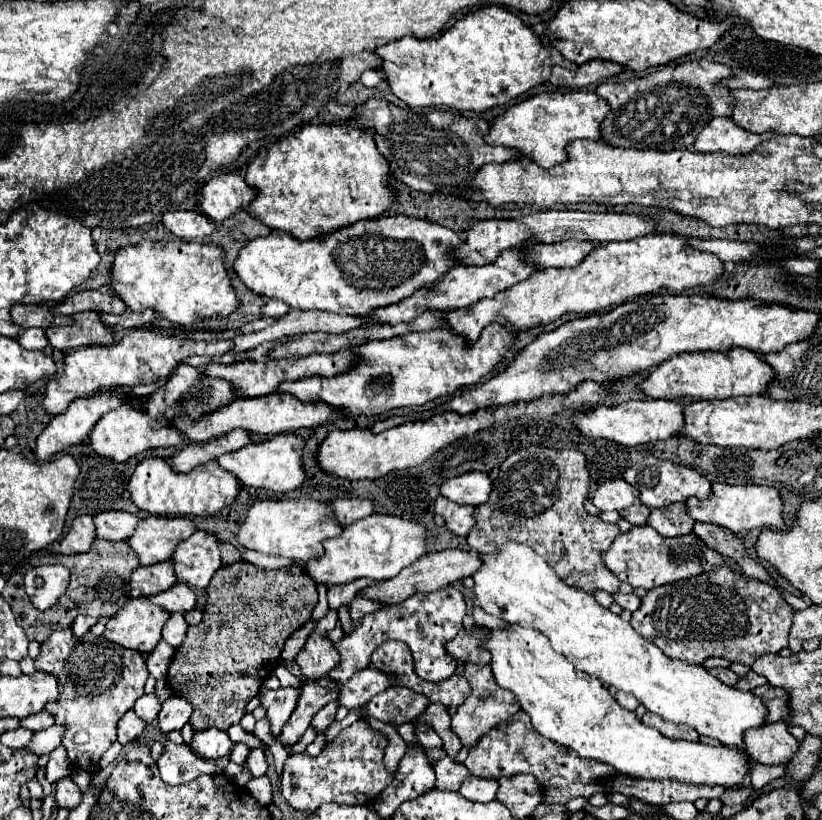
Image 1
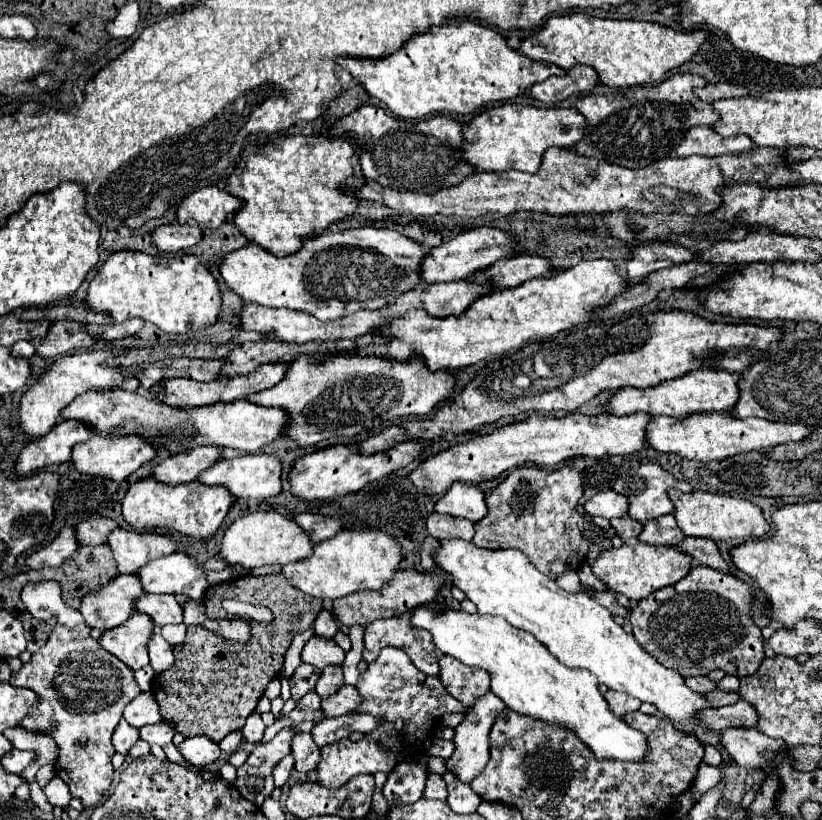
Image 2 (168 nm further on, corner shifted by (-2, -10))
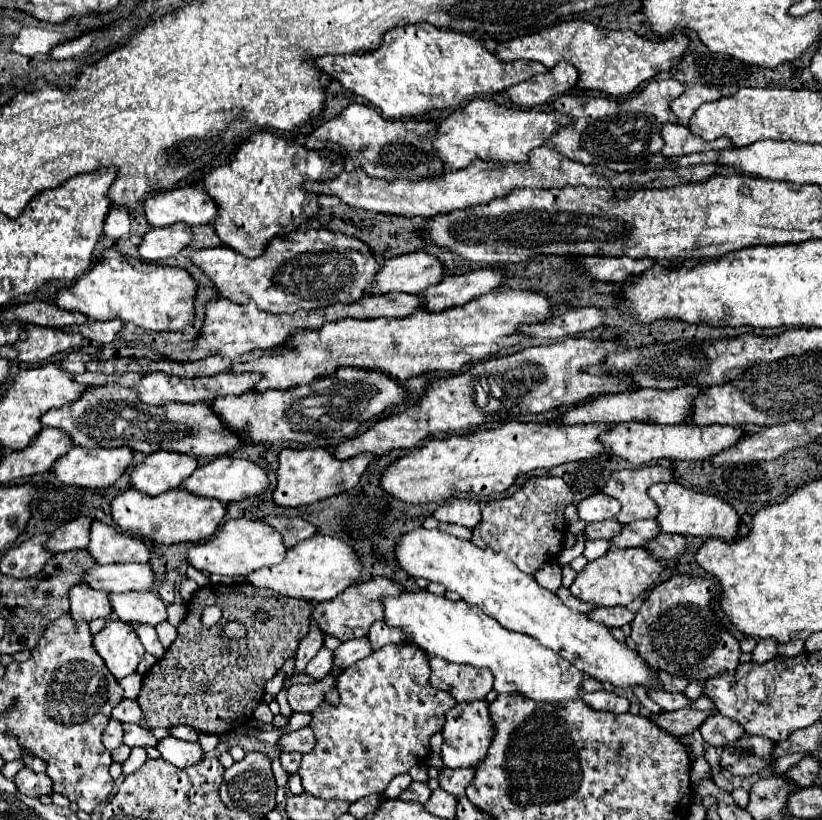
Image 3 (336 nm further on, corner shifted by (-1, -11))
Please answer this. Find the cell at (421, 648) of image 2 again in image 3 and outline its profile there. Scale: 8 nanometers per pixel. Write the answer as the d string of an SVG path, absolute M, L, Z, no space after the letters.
M377 621L371 629L369 629L369 641L373 645L373 651L389 645L389 643L405 643L405 637L401 637L401 633L397 633L397 629L389 629L383 621Z

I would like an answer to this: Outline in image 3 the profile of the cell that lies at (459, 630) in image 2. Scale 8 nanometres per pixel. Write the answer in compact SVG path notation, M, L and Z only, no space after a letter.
M427 589L403 591L395 597L383 597L381 605L385 611L385 619L383 619L385 625L399 627L403 631L403 635L407 635L415 645L425 649L429 655L443 657L449 663L491 669L491 673L495 677L497 693L525 693L527 697L533 697L535 701L565 701L565 699L573 699L573 697L581 695L583 673L575 665L571 665L569 661L565 661L563 657L553 653L551 649L545 649L537 639L501 627L499 621L485 615L477 605L469 605L463 599L451 601L445 595L435 595Z

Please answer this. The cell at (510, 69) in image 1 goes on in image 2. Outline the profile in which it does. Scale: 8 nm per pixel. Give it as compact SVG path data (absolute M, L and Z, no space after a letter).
M470 18L418 34L416 38L410 38L404 48L386 58L372 60L346 56L338 58L338 64L354 78L360 78L364 88L382 100L396 116L406 120L436 116L440 112L460 116L472 114L482 106L512 100L552 74L566 74L554 64L530 60L510 48L500 32Z

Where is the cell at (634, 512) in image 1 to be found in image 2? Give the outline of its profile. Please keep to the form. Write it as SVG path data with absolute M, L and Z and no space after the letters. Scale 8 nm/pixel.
M626 516L626 518L614 518L610 520L612 526L616 528L616 534L624 540L624 542L634 542L636 536L642 532L642 522Z

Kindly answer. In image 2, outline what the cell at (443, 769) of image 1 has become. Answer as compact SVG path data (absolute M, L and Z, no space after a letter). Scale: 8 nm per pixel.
M432 774L428 780L426 780L426 790L424 790L424 798L430 798L430 800L446 800L448 796L448 790L446 790L446 782L440 774Z

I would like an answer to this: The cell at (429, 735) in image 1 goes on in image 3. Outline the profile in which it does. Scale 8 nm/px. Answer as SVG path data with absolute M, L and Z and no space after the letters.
M485 699L471 703L457 703L447 713L447 723L443 727L443 763L445 767L477 767L485 757L493 741L493 721L489 715L489 703Z

